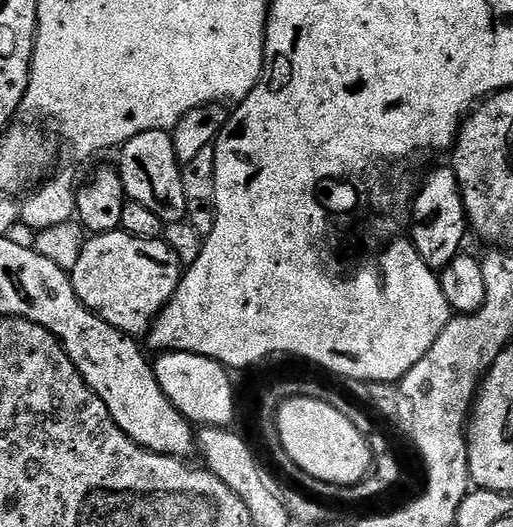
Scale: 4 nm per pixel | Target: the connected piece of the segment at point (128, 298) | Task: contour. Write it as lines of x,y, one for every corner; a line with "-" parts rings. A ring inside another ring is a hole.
116,230
92,235
86,241
81,256
69,275
77,298
89,311
96,312
102,320
109,322
109,326
121,330
127,336
143,338
150,333
155,319
163,313
164,306
173,298
184,271
184,265
179,263
177,254
171,252
170,246
162,238
142,240
133,238
122,230

